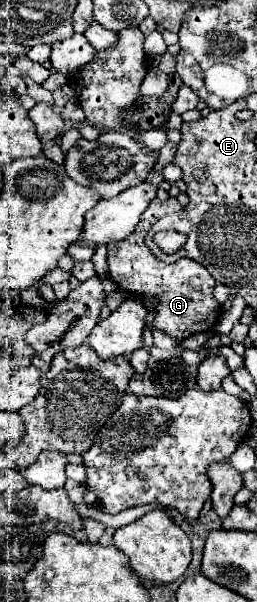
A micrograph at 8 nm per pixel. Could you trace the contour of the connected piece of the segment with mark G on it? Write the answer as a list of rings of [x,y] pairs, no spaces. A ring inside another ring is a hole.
[[[176,198],[168,200],[154,200],[148,210],[144,212],[142,220],[138,222],[136,230],[126,236],[122,242],[112,242],[108,246],[108,274],[114,284],[122,292],[134,294],[134,296],[152,296],[158,300],[156,306],[156,318],[154,318],[154,330],[160,330],[172,338],[188,338],[198,332],[208,332],[216,326],[220,316],[220,302],[214,298],[214,278],[198,266],[198,262],[192,262],[188,258],[182,258],[170,266],[162,264],[144,244],[144,236],[150,230],[150,226],[168,212],[182,210],[180,202]]]

